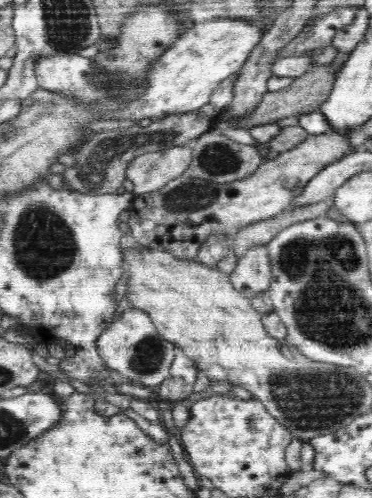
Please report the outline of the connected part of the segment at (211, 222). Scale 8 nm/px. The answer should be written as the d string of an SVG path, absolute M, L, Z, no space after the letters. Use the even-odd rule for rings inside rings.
M331 130L326 134L309 135L296 148L279 153L276 158L267 162L264 160L252 176L242 180L218 184L218 182L209 179L194 178L188 173L182 174L154 192L134 196L131 205L127 208L129 212L129 221L127 223L131 228L130 234L138 244L146 246L147 249L154 250L155 247L161 247L162 250L168 250L170 254L176 255L178 259L195 260L200 246L212 234L213 236L233 238L244 226L266 218L272 218L280 212L288 210L292 199L302 192L303 186L311 178L314 178L318 172L329 164L340 160L352 151L354 150L351 150L347 136L343 132Z

